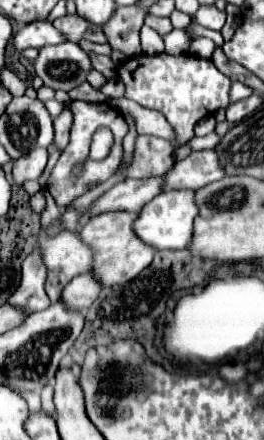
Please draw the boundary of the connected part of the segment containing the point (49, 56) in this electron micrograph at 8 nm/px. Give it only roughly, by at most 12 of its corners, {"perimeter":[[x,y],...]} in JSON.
{"perimeter":[[73,42],[43,46],[33,62],[45,86],[85,82],[89,56]]}

